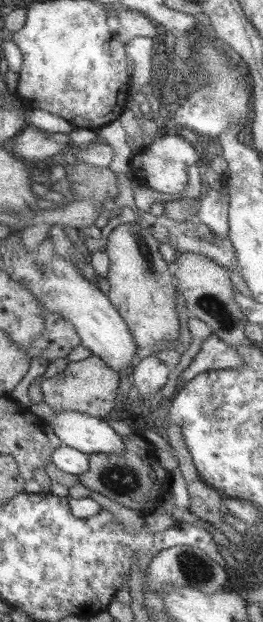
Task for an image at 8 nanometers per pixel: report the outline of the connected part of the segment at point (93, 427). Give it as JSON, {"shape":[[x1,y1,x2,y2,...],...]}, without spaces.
{"shape":[[62,411,49,419,52,432,62,440,62,445,82,453,124,453,124,438,120,436,105,420,98,417,78,413,78,411]]}

